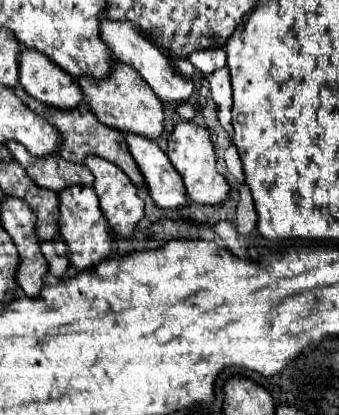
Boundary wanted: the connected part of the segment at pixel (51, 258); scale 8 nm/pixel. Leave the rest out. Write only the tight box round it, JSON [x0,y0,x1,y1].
[41,238,69,278]

